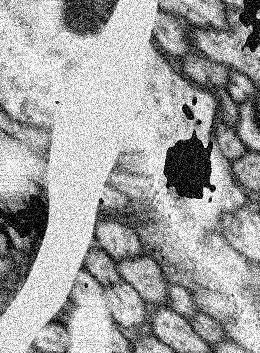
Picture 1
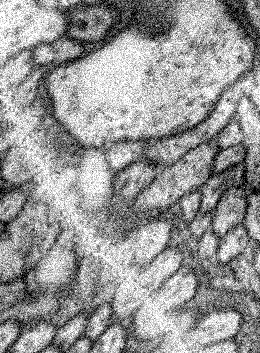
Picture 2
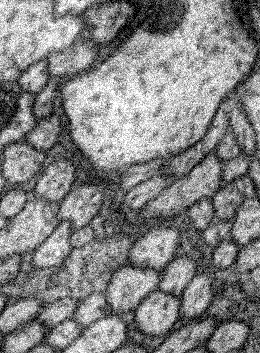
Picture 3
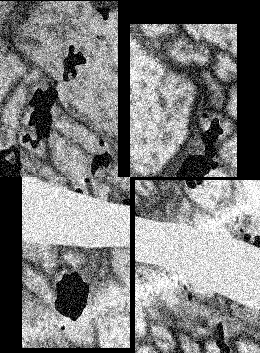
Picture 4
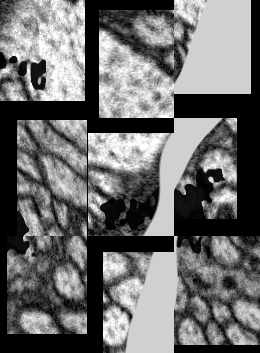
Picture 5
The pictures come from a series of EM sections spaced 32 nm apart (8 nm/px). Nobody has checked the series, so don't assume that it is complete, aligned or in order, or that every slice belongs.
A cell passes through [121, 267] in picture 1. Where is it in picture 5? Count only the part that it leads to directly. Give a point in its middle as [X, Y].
[131, 294]

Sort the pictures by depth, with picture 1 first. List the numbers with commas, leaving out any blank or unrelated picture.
1, 3, 2, 4, 5

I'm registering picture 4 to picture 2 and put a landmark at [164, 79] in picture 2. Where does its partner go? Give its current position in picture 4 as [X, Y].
[92, 60]

